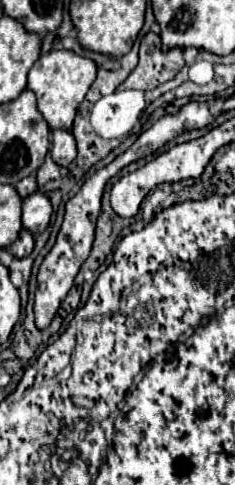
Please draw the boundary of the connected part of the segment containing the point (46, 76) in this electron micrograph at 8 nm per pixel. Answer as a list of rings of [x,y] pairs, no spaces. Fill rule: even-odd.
[[[50,51],[44,53],[28,73],[28,89],[36,93],[38,109],[44,115],[50,129],[72,129],[72,121],[80,103],[84,101],[90,85],[96,77],[96,63],[74,51]]]

